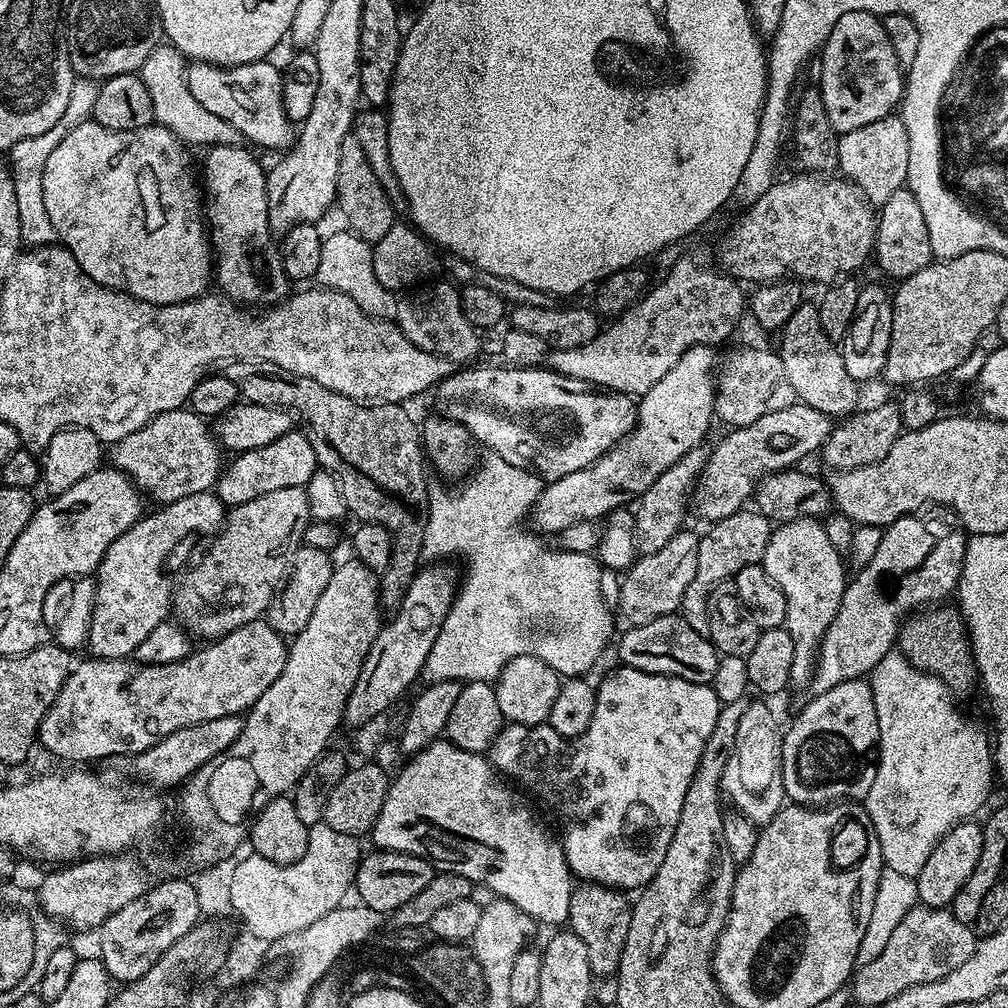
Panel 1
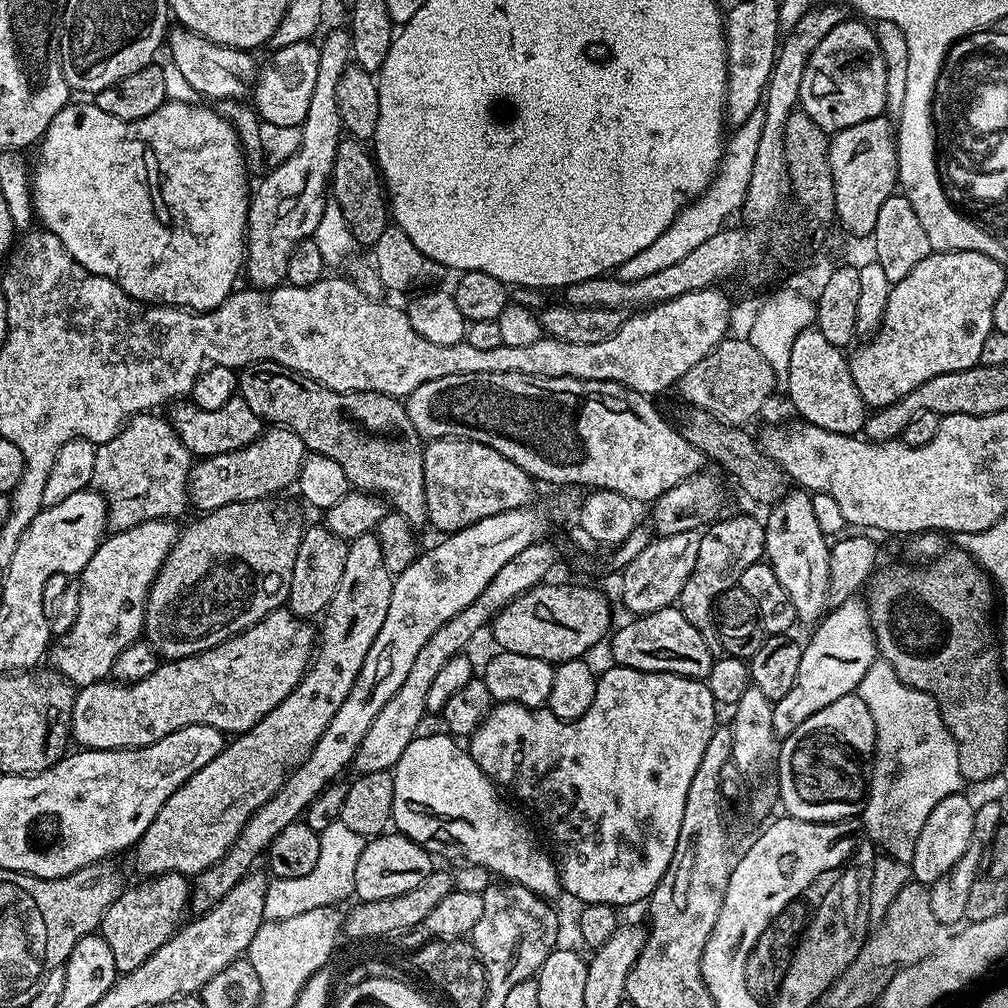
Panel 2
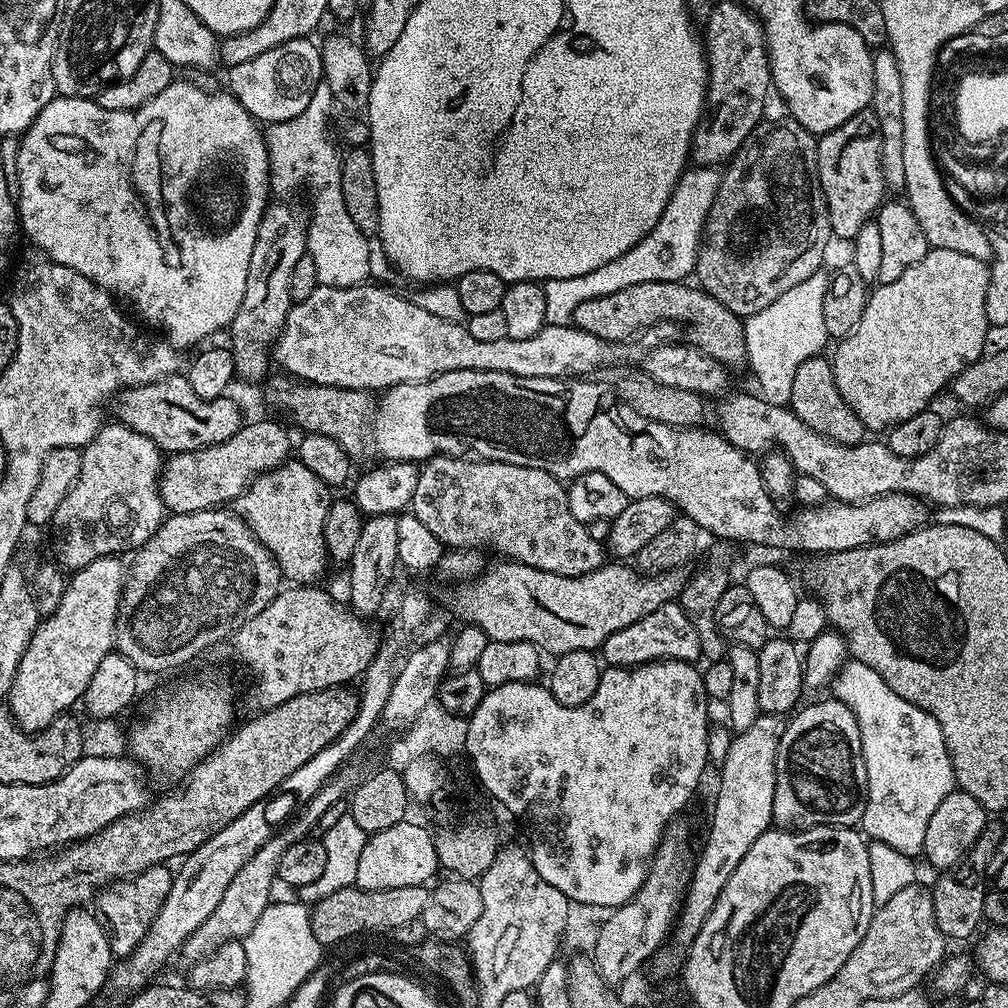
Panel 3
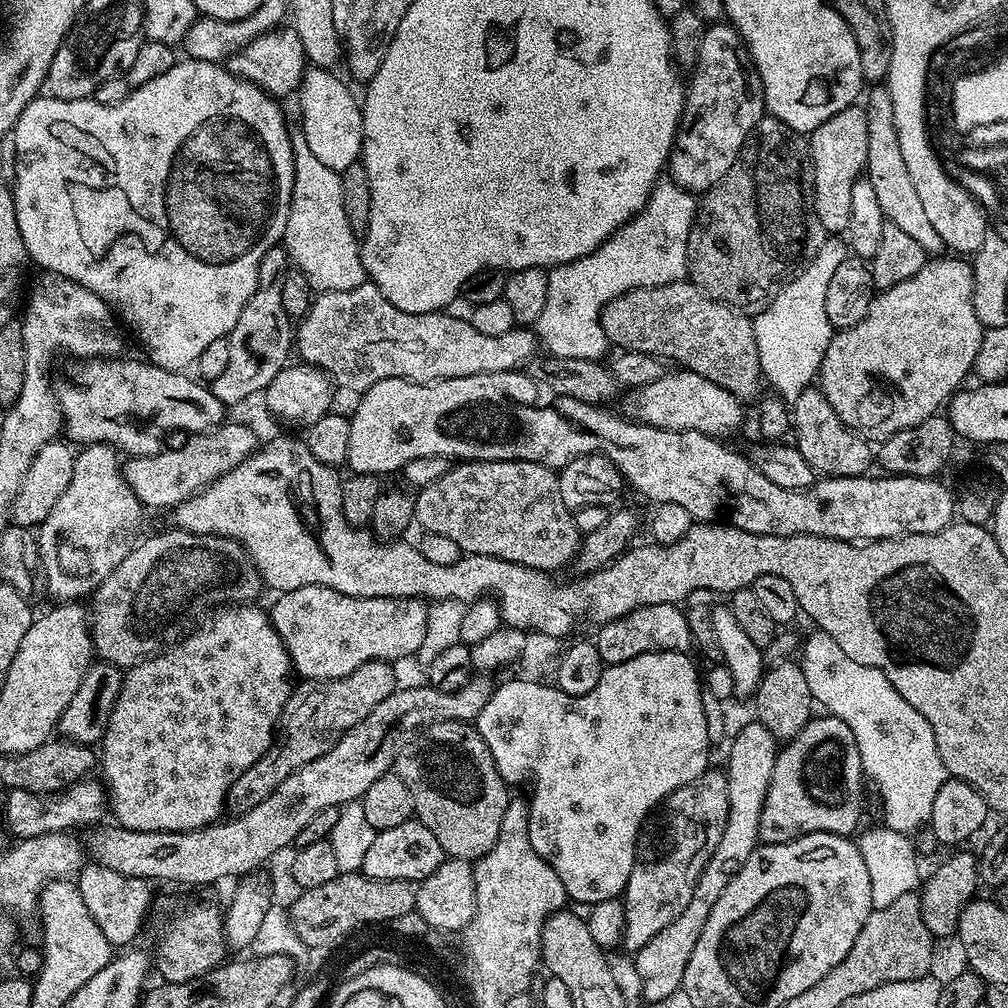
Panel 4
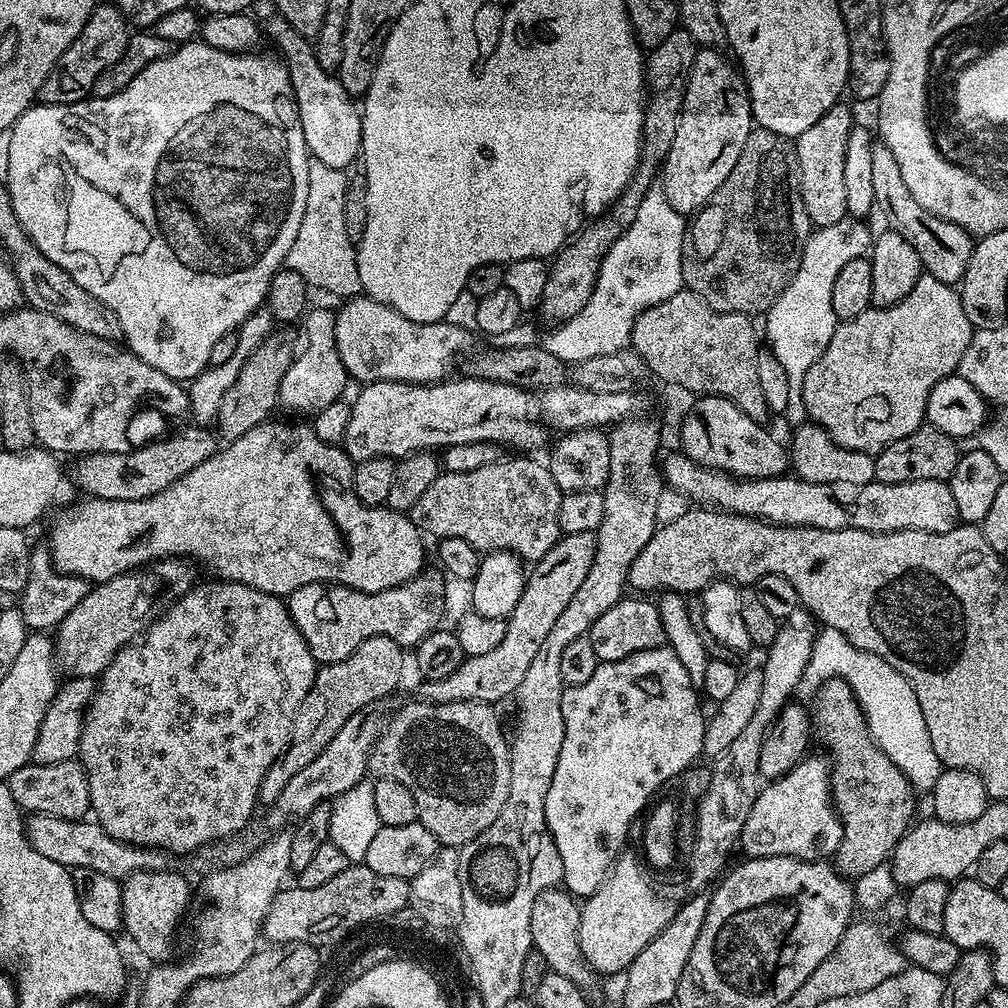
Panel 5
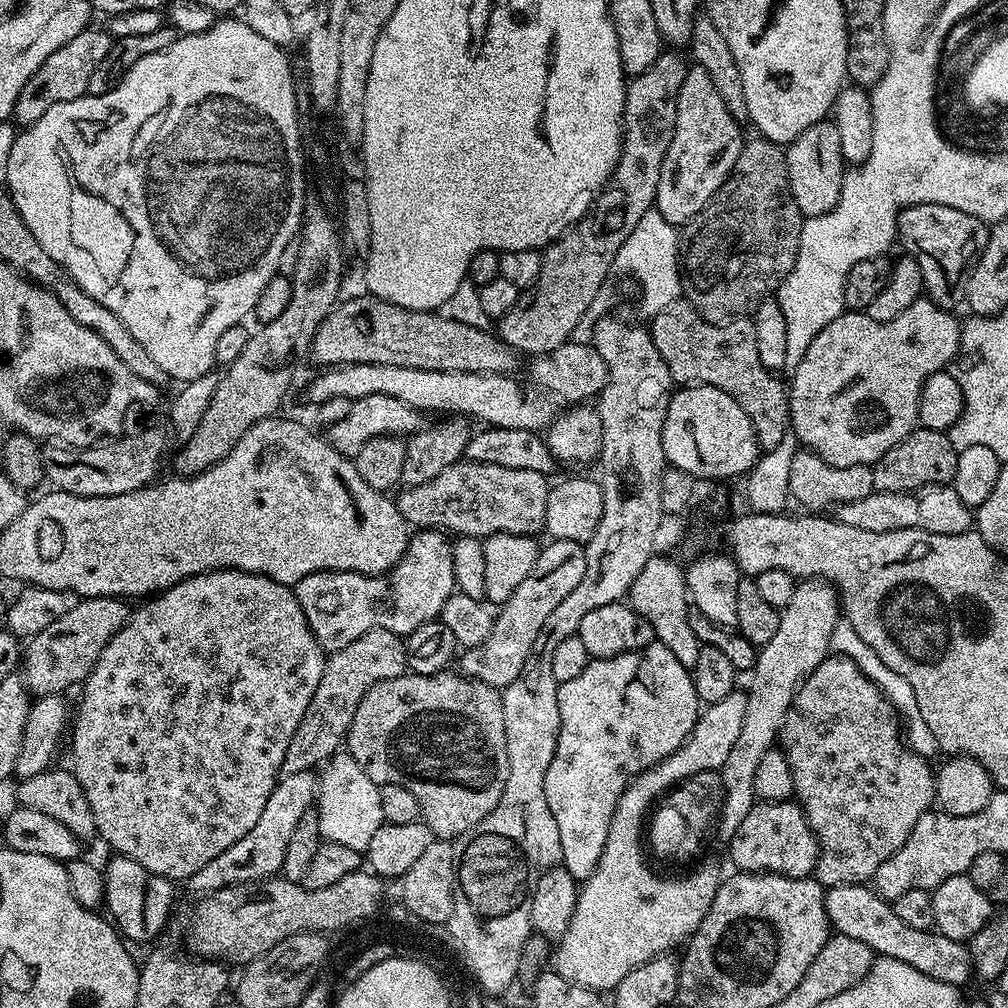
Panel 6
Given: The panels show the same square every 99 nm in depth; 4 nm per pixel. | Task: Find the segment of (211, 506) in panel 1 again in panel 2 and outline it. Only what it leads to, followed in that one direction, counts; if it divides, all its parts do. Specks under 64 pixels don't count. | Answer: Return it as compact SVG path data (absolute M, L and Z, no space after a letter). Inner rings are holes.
M172 518L147 520L130 530L111 533L101 541L90 562L81 567L77 617L50 648L51 667L69 684L107 681L118 654L141 639L148 591L176 541L176 524Z

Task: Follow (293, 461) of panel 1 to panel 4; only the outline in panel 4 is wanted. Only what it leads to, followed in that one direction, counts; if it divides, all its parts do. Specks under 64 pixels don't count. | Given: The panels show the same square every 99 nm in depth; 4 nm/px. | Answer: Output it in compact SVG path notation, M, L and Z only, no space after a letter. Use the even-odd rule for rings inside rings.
M221 423L220 427L192 434L181 448L165 447L153 456L134 456L122 464L124 481L134 490L145 509L168 508L175 510L182 502L225 476L247 456L257 451L256 432L244 424Z

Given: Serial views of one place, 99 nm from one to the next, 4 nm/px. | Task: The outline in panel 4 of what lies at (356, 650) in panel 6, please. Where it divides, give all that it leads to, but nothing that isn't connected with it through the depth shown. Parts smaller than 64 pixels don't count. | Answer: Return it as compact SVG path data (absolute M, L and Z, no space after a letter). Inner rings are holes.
M371 660L354 674L346 674L346 678L337 680L304 680L297 683L288 695L288 701L284 712L280 715L278 735L271 748L246 774L239 776L230 786L226 808L229 813L243 814L254 810L258 802L266 802L290 774L294 774L306 762L326 754L326 750L333 748L344 737L349 728L358 726L378 702L390 698L390 694L396 691L398 681L396 672L387 660Z

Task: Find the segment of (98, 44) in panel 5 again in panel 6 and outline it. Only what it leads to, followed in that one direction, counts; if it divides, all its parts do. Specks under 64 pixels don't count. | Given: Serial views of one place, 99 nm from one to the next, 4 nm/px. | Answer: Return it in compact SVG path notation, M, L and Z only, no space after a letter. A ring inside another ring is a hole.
M89 26L73 40L54 50L54 54L50 54L50 58L46 58L43 66L36 71L34 78L30 78L26 86L22 86L22 94L18 94L18 102L12 111L15 123L20 126L33 124L38 122L38 118L42 118L42 114L46 114L46 110L50 110L50 106L58 106L58 102L70 102L85 95L90 74L94 74L94 66L98 66L98 62L106 58L112 41L113 37L103 27Z

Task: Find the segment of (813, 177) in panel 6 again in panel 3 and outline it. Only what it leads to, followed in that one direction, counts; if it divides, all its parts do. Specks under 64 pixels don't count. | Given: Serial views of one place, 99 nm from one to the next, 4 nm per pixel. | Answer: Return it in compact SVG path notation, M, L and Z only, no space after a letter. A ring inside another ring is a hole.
M865 110L854 114L854 118L817 139L816 173L826 198L833 237L837 241L855 241L858 230L875 217L886 200L882 178L882 130L873 112Z

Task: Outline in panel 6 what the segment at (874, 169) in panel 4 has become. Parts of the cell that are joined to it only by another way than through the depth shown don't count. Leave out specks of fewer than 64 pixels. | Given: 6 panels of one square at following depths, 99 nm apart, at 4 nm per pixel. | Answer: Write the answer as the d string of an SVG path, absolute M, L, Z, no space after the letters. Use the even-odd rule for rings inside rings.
M911 204L903 208L896 219L899 243L904 243L903 251L918 262L922 270L922 282L927 299L939 308L956 310L964 304L966 282L979 262L980 255L988 241L989 225L974 218L974 214L962 214L954 206L937 204Z

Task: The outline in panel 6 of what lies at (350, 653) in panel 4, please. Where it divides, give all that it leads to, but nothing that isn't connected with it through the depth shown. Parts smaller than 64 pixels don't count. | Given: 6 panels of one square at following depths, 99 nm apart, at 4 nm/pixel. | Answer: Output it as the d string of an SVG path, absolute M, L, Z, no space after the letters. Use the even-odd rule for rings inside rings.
M420 530L409 539L402 558L396 563L390 573L392 589L388 592L388 600L384 600L384 576L364 576L361 572L315 572L306 574L295 586L294 591L298 602L302 606L302 614L306 614L306 622L316 635L325 653L331 654L342 650L342 646L350 646L354 638L366 634L366 630L385 628L401 638L406 638L418 626L439 617L446 598L457 591L454 578L454 554L452 553L453 541L440 530Z

